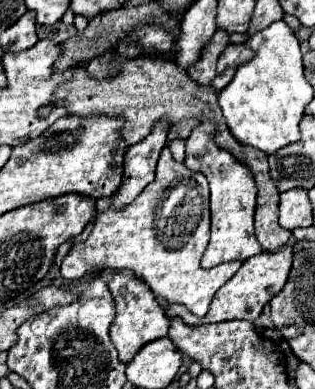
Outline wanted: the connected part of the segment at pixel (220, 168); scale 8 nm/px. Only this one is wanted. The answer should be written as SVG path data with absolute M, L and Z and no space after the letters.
M213 120L201 122L187 138L187 158L185 158L185 166L191 172L201 172L207 178L211 190L211 240L201 260L203 268L213 268L229 260L247 260L263 252L253 230L253 214L257 198L253 172L245 164L241 164L233 154L219 148L213 138L215 138L215 122Z

